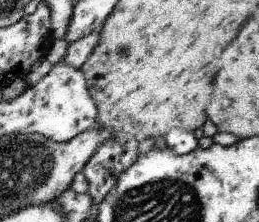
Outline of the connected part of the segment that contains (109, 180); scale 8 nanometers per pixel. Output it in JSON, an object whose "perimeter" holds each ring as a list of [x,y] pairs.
{"perimeter":[[[111,136],[104,140],[81,169],[87,181],[86,193],[93,204],[100,203],[116,183],[117,177],[137,158],[138,146],[130,140],[121,144]]]}

